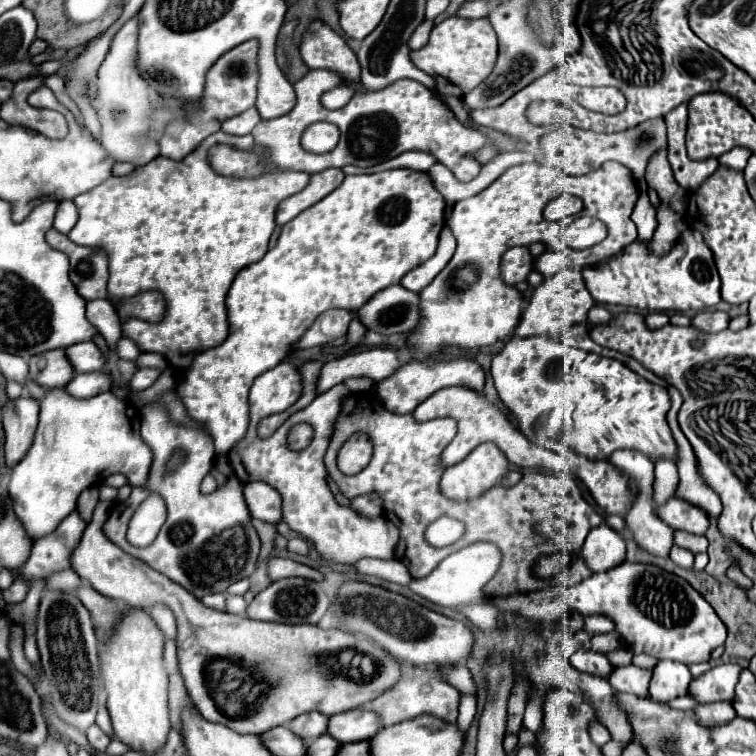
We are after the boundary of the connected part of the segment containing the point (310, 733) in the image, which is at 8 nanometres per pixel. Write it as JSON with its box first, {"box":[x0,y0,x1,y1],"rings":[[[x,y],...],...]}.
{"box":[290,713,328,743],"rings":[[[304,713],[290,721],[290,729],[294,733],[298,733],[298,737],[302,737],[302,741],[306,741],[306,743],[324,735],[326,725],[328,725],[328,719],[322,713]]]}

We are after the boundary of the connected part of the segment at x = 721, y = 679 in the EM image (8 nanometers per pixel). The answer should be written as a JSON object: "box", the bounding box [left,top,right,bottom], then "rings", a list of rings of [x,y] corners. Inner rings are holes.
{"box":[690,665,738,705],"rings":[[[718,665],[714,669],[708,669],[704,675],[690,683],[690,695],[700,705],[714,701],[732,701],[738,673],[738,665]]]}

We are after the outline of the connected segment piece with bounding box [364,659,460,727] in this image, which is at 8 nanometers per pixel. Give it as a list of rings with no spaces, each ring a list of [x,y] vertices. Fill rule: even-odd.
[[[394,659],[394,661],[400,665],[398,683],[392,685],[388,691],[384,691],[374,701],[366,703],[364,709],[378,713],[382,727],[396,725],[400,721],[408,721],[408,719],[420,717],[420,715],[432,715],[432,717],[438,717],[446,723],[456,723],[458,707],[460,707],[460,693],[444,679],[444,673],[440,669],[426,671],[424,667],[414,667],[414,665],[408,665],[400,659]]]

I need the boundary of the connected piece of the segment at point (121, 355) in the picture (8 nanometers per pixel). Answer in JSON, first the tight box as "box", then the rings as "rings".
{"box":[116,339,140,361],"rings":[[[120,339],[118,343],[116,343],[116,355],[118,355],[118,359],[126,359],[126,361],[134,361],[138,355],[140,355],[140,349],[136,347],[136,343],[134,341],[130,341],[130,339]]]}

